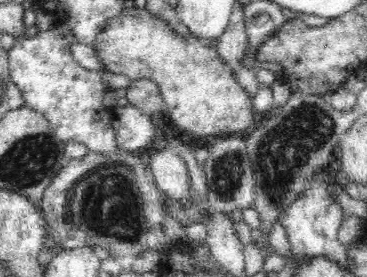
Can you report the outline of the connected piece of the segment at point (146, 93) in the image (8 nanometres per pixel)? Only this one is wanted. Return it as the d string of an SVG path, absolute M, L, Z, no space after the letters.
M132 79L126 88L126 98L131 105L141 111L141 114L147 116L153 116L163 106L161 87L154 79Z

